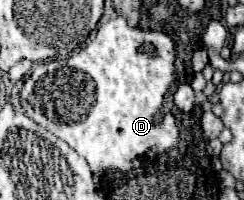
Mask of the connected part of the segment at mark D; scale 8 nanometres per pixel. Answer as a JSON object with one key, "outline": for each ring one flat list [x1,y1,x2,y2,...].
{"outline":[[116,16,96,30,96,36,78,52,64,60,38,64,20,92,20,104,28,118,68,142,80,156,86,158,94,174,118,170,120,174,140,168,146,160,162,154,178,144,176,118,162,114,164,94,174,82,174,44,164,32,130,28,124,18]]}

